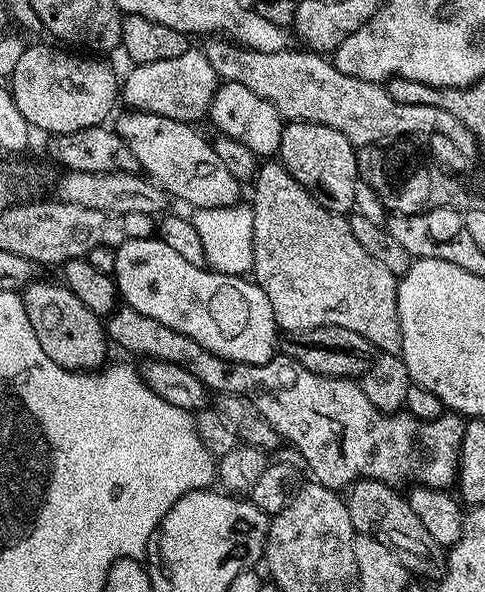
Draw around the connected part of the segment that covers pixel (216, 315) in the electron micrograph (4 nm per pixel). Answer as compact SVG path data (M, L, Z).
M159 238L146 240L127 240L116 249L116 287L123 303L129 308L162 322L186 338L194 338L198 346L210 350L234 364L264 364L271 360L278 348L278 329L270 298L260 289L260 285L242 276L227 276L207 267L190 266L186 258L181 258L166 242Z

